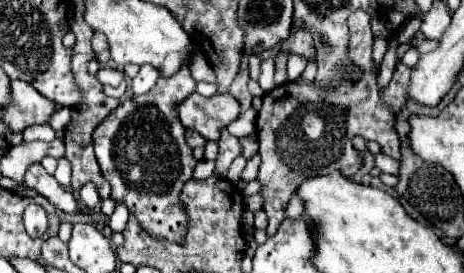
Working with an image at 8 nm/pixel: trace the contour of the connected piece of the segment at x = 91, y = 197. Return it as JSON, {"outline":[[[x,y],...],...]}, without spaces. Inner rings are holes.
{"outline":[[[91,182],[85,184],[79,191],[79,194],[80,202],[89,211],[92,210],[100,202],[99,194]]]}

